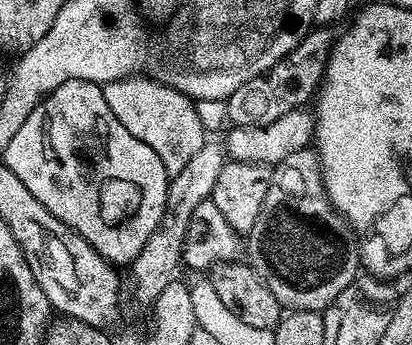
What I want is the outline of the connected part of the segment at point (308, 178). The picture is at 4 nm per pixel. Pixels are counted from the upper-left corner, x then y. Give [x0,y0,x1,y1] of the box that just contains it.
[246,150,362,313]

